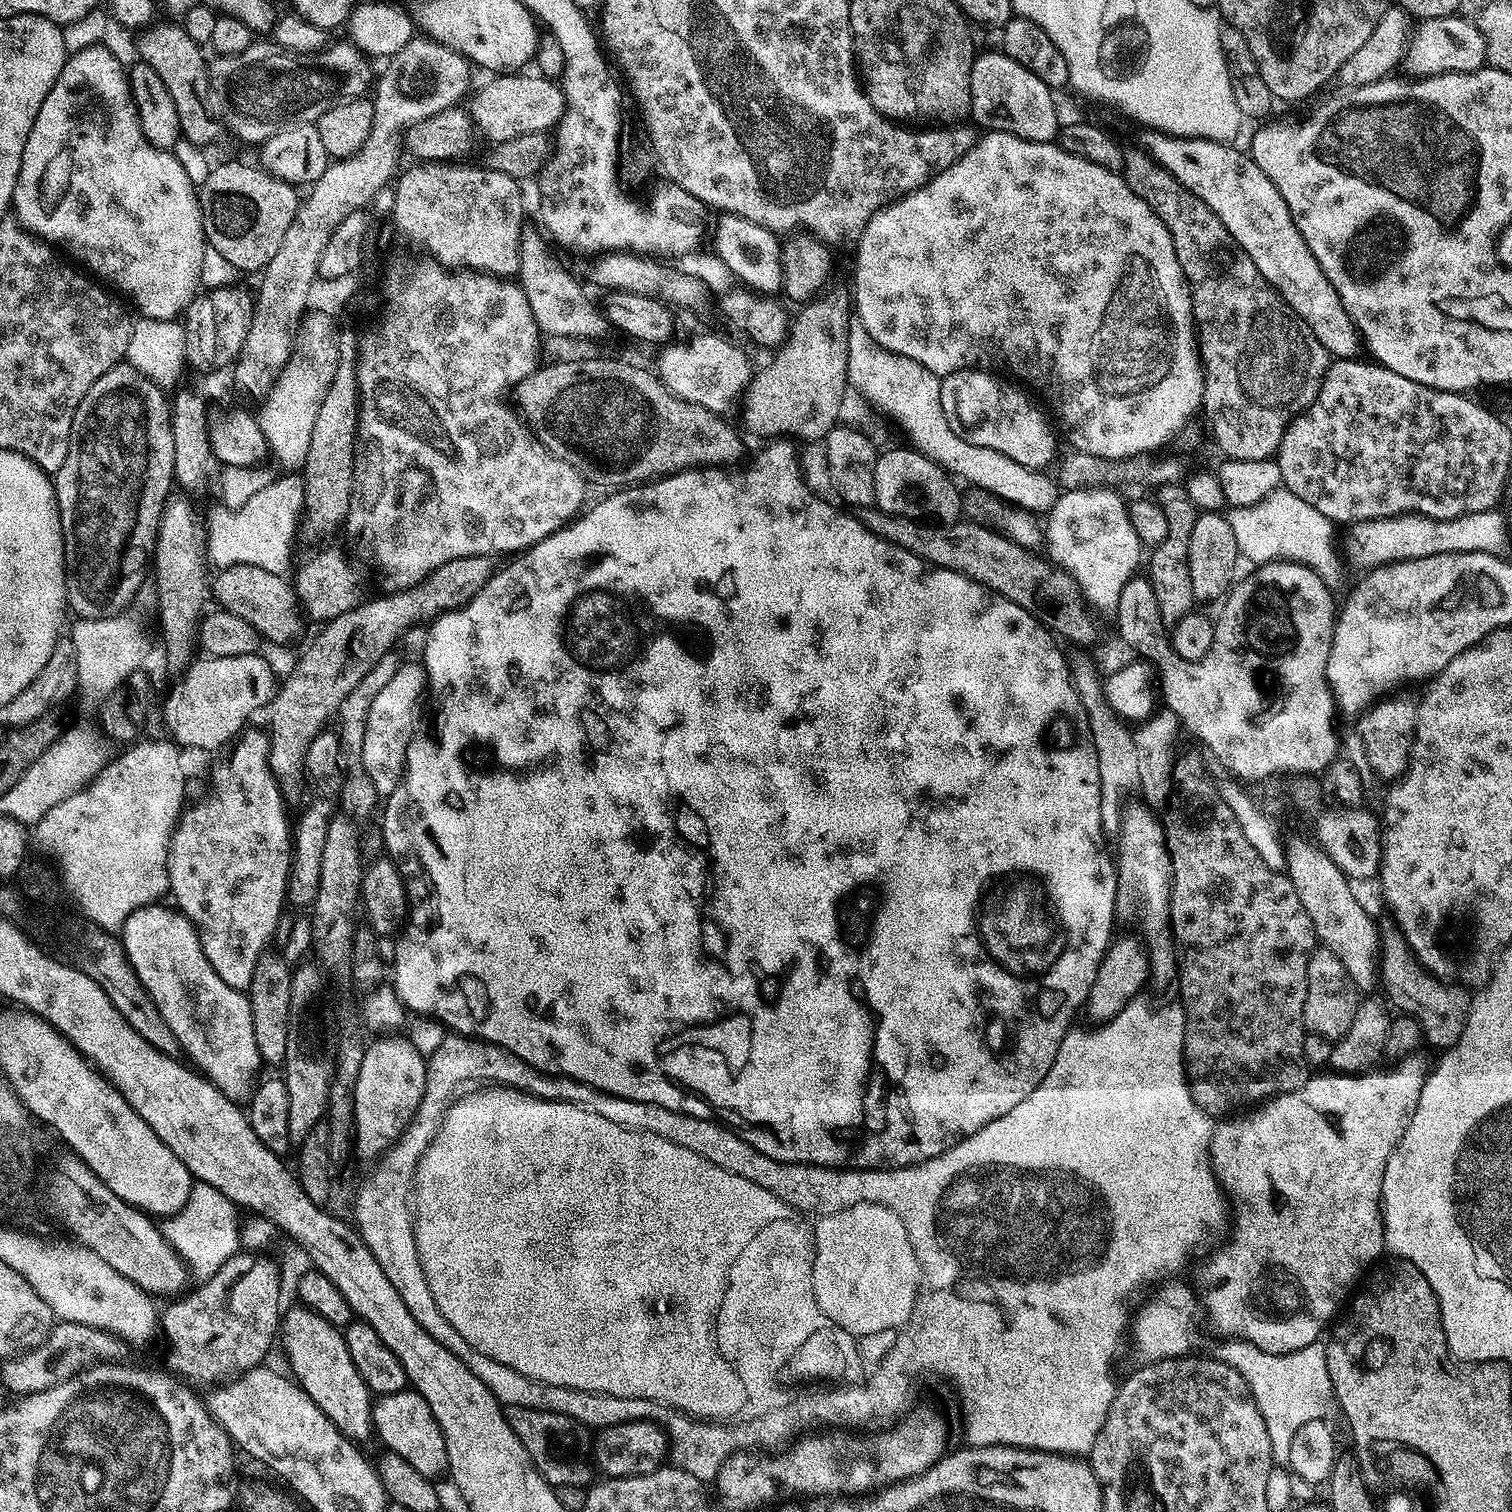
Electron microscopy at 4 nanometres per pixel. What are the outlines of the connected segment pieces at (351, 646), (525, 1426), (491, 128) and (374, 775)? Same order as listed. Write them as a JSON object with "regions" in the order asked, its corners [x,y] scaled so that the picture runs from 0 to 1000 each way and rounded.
{"regions":[[[[309,368],[308,369],[299,370],[274,388],[259,391],[257,393],[258,394],[239,397],[234,403],[229,404],[229,406],[225,406],[224,409],[216,411],[201,433],[200,431],[198,433],[195,442],[186,452],[183,458],[175,468],[175,473],[176,472],[176,476],[179,479],[177,480],[177,505],[183,515],[190,517],[190,516],[194,516],[198,513],[200,513],[202,500],[203,500],[203,496],[208,487],[215,482],[217,475],[219,472],[220,474],[220,472],[224,470],[226,464],[229,463],[229,460],[231,459],[235,454],[237,454],[237,451],[242,447],[250,435],[261,428],[261,425],[269,415],[278,408],[282,411],[288,409],[292,405],[304,402],[321,386],[329,375],[329,371],[325,368]]],[[[348,930],[333,931],[333,937],[337,940],[337,946],[343,948],[345,956],[351,962],[355,972],[363,981],[386,984],[392,981],[393,947],[374,935],[366,935],[361,933],[348,933]]],[[[328,49],[325,51],[325,54],[315,62],[313,63],[312,71],[311,71],[311,76],[312,80],[315,81],[315,85],[318,88],[320,87],[326,94],[337,93],[347,89],[353,89],[354,87],[360,87],[367,85],[373,77],[374,68],[373,60],[368,54],[362,53],[356,49],[351,49],[352,50],[347,50],[347,49]]],[[[265,438],[263,446],[258,448],[258,452],[247,462],[247,467],[245,467],[245,475],[242,475],[242,487],[239,494],[239,504],[242,511],[247,517],[247,522],[251,528],[261,525],[261,522],[267,515],[267,505],[269,496],[271,493],[272,487],[275,485],[275,465],[278,465],[282,458],[282,448],[280,438]]]]}

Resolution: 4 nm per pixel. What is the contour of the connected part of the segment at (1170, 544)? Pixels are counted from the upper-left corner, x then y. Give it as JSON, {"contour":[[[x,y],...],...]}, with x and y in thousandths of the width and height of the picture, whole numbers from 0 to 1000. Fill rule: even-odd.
{"contour":[[[770,319],[763,326],[769,340],[771,340],[771,356],[761,363],[762,368],[759,368],[758,382],[763,386],[764,395],[766,396],[767,405],[769,411],[772,414],[777,414],[785,405],[790,402],[790,388],[787,388],[787,374],[786,374],[786,362],[787,353],[791,349],[792,337],[787,329],[785,322],[780,319]],[[780,319],[780,320],[778,320]]]}

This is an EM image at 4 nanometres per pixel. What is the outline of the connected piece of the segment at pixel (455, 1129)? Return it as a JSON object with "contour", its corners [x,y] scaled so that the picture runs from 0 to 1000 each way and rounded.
{"contour":[[[320,718],[312,721],[310,725],[305,724],[297,733],[296,737],[286,757],[275,774],[274,784],[274,812],[275,813],[275,826],[279,840],[282,843],[282,848],[284,851],[284,856],[287,856],[287,861],[290,861],[290,866],[295,871],[295,874],[316,893],[316,896],[321,896],[321,898],[327,898],[327,901],[332,901],[332,903],[337,903],[337,906],[343,906],[343,909],[348,909],[348,911],[353,911],[356,914],[361,914],[364,917],[374,917],[380,919],[388,921],[400,921],[409,925],[427,925],[434,926],[437,929],[447,932],[458,938],[466,940],[476,940],[481,936],[496,937],[506,931],[506,925],[509,924],[509,916],[519,899],[523,896],[524,892],[530,890],[536,882],[548,877],[548,872],[544,869],[541,861],[538,858],[538,848],[537,847],[537,829],[538,827],[538,812],[534,810],[529,800],[523,799],[517,792],[509,790],[509,787],[504,787],[499,782],[495,782],[488,776],[483,776],[483,774],[478,774],[478,771],[472,771],[472,769],[467,769],[464,763],[459,763],[459,761],[454,761],[454,758],[448,758],[446,755],[440,755],[440,753],[435,753],[432,749],[423,749],[414,745],[409,745],[409,742],[403,742],[398,737],[393,737],[393,734],[388,734],[382,730],[359,728],[355,725],[349,725],[341,720]]]}

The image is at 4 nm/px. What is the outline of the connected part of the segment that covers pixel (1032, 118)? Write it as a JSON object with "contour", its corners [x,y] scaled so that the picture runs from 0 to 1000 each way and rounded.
{"contour":[[[663,33],[651,34],[645,38],[642,46],[642,65],[643,65],[642,79],[649,85],[671,89],[677,93],[694,95],[699,92],[702,79],[698,75],[696,59],[684,52],[679,44],[673,44]]]}

